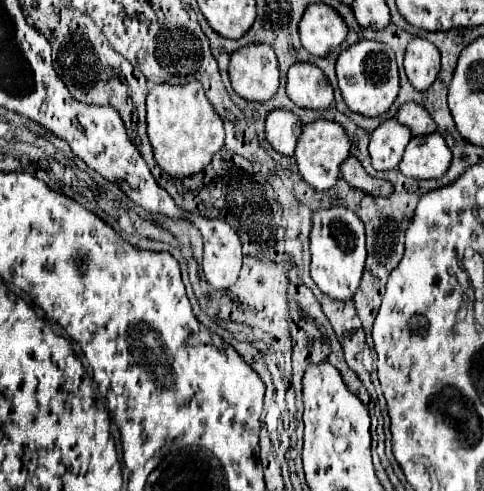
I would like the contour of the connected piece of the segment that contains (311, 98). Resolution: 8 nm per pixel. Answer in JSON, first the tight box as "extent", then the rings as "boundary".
{"extent":[286,62,334,110],"boundary":[[[296,62],[290,66],[286,92],[300,108],[324,110],[334,102],[334,92],[326,74],[308,62]]]}

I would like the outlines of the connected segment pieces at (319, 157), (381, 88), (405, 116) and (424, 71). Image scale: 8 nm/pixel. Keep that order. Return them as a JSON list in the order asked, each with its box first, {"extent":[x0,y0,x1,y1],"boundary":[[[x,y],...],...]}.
[{"extent":[294,120,350,190],"boundary":[[[316,120],[308,126],[302,126],[298,146],[294,152],[300,176],[316,190],[328,190],[336,184],[340,176],[340,164],[350,156],[350,140],[344,128],[332,120]]]},{"extent":[336,40,398,118],"boundary":[[[360,40],[346,50],[340,52],[336,62],[338,84],[344,102],[352,112],[358,112],[368,118],[382,116],[398,96],[398,66],[394,58],[394,50],[388,44],[374,40]]]},{"extent":[396,102,436,136],"boundary":[[[416,102],[402,104],[396,114],[396,120],[408,126],[414,136],[426,136],[426,134],[436,132],[436,122],[432,122],[432,116],[424,110],[424,106]]]},{"extent":[404,38,440,90],"boundary":[[[414,38],[406,48],[404,68],[410,84],[416,90],[426,90],[440,72],[440,52],[436,50],[436,46],[432,46],[432,42]]]}]

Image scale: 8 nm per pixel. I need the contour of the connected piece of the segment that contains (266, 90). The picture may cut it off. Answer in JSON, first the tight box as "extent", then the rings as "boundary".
{"extent":[230,44,280,102],"boundary":[[[248,44],[230,56],[232,88],[250,102],[266,102],[280,84],[278,60],[268,44]]]}

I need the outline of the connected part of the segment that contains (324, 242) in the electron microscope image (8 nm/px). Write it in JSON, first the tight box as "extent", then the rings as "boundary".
{"extent":[310,206,366,300],"boundary":[[[334,206],[328,210],[318,210],[312,218],[310,230],[310,252],[312,252],[312,280],[318,288],[332,296],[334,300],[352,298],[358,290],[362,268],[366,260],[364,248],[364,224],[360,218],[342,206]]]}

